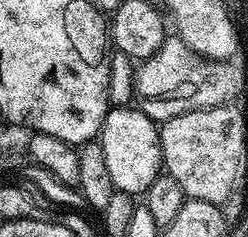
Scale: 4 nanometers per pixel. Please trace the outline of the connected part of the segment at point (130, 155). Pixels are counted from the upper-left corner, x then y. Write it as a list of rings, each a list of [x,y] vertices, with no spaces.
[[[115,105],[108,110],[101,142],[105,149],[105,165],[109,168],[109,177],[113,177],[116,191],[124,191],[132,197],[142,196],[164,170],[159,129],[160,124],[150,119],[138,106]]]

